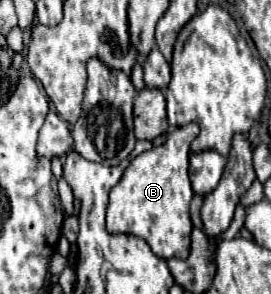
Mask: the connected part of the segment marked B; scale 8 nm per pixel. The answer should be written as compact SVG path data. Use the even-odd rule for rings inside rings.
M196 123L178 127L160 147L152 147L130 161L120 183L110 191L106 211L108 233L132 233L142 237L152 253L164 261L172 257L186 259L190 255L192 221L188 207L194 193L188 179L188 155L190 143L196 139L198 131Z

